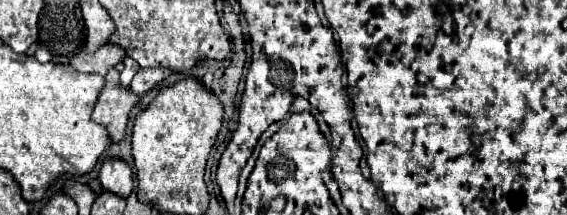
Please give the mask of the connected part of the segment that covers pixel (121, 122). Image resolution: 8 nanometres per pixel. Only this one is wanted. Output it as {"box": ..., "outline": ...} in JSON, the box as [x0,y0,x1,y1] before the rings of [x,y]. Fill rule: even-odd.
{"box":[92,68,138,142],"outline":[[[114,68],[104,76],[104,88],[94,104],[92,120],[102,124],[108,130],[112,142],[120,142],[124,138],[124,128],[128,122],[130,108],[138,102],[138,96],[130,90],[122,88],[118,82],[118,72]]]}

